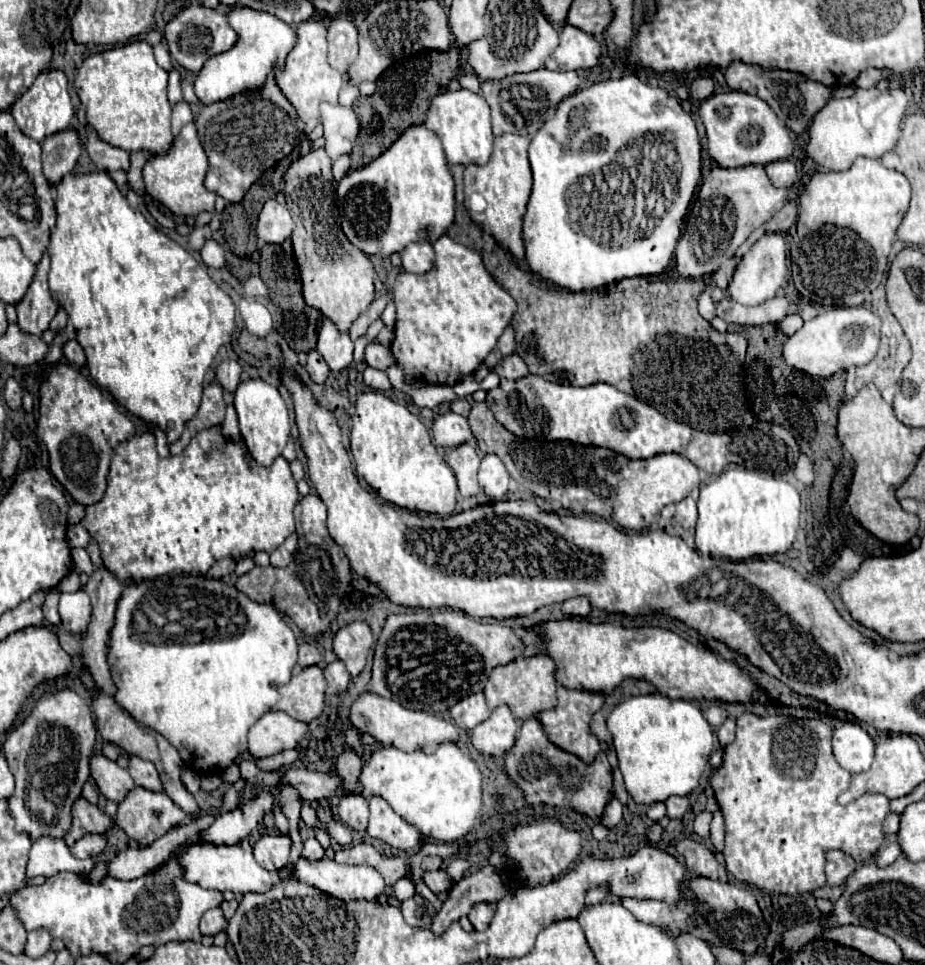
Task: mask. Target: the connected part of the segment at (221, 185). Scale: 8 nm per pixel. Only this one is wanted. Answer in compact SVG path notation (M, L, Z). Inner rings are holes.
M269 73L265 85L255 91L243 91L229 99L199 107L195 117L197 133L201 145L209 157L209 169L205 175L205 187L225 201L239 203L247 189L271 167L275 167L283 157L287 157L293 147L299 145L303 137L305 123L297 125L297 111L285 99L283 91L277 87L275 73Z

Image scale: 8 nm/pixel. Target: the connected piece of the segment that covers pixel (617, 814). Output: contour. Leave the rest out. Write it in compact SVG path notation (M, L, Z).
M613 797L601 817L602 824L608 829L613 829L622 820L622 811L622 804Z

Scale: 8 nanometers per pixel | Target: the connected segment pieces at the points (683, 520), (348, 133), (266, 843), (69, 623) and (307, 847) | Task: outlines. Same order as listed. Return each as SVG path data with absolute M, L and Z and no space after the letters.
M685 497L683 501L675 503L675 521L683 525L685 529L693 529L697 523L697 507L691 497Z
M331 103L321 105L321 119L325 127L325 151L335 161L351 151L359 133L359 121L353 109Z
M263 835L255 843L253 853L261 867L265 867L267 871L279 871L289 863L289 849L291 839L287 835Z
M79 589L75 593L61 593L59 615L63 627L69 633L85 635L85 627L89 625L91 613L93 613L93 605L85 589Z
M309 837L309 839L303 843L301 857L303 857L303 859L323 859L323 857L325 857L325 851L323 851L323 847L319 845L319 841L317 841L315 837Z

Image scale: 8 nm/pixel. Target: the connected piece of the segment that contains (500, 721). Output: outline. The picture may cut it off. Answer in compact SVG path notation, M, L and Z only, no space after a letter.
M501 705L491 713L487 721L471 729L471 743L483 755L505 755L515 743L517 727L519 725L513 719L509 707Z

